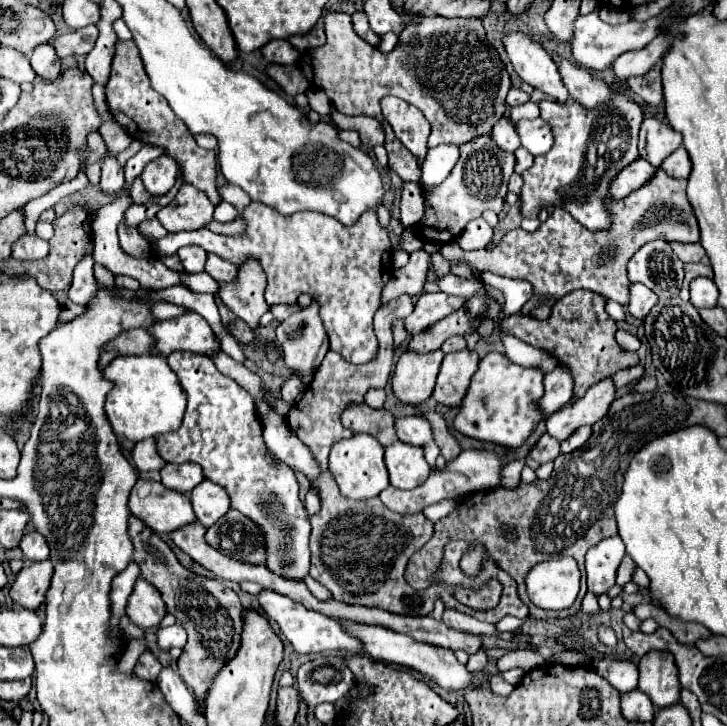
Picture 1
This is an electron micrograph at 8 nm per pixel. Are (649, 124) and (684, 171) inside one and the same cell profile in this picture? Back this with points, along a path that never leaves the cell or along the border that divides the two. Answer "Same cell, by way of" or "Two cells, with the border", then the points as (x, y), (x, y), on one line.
Two cells, with the border (660, 167), (662, 165), (662, 162), (668, 156), (670, 156), (670, 154), (672, 154), (674, 150), (677, 150), (681, 145), (683, 145)

